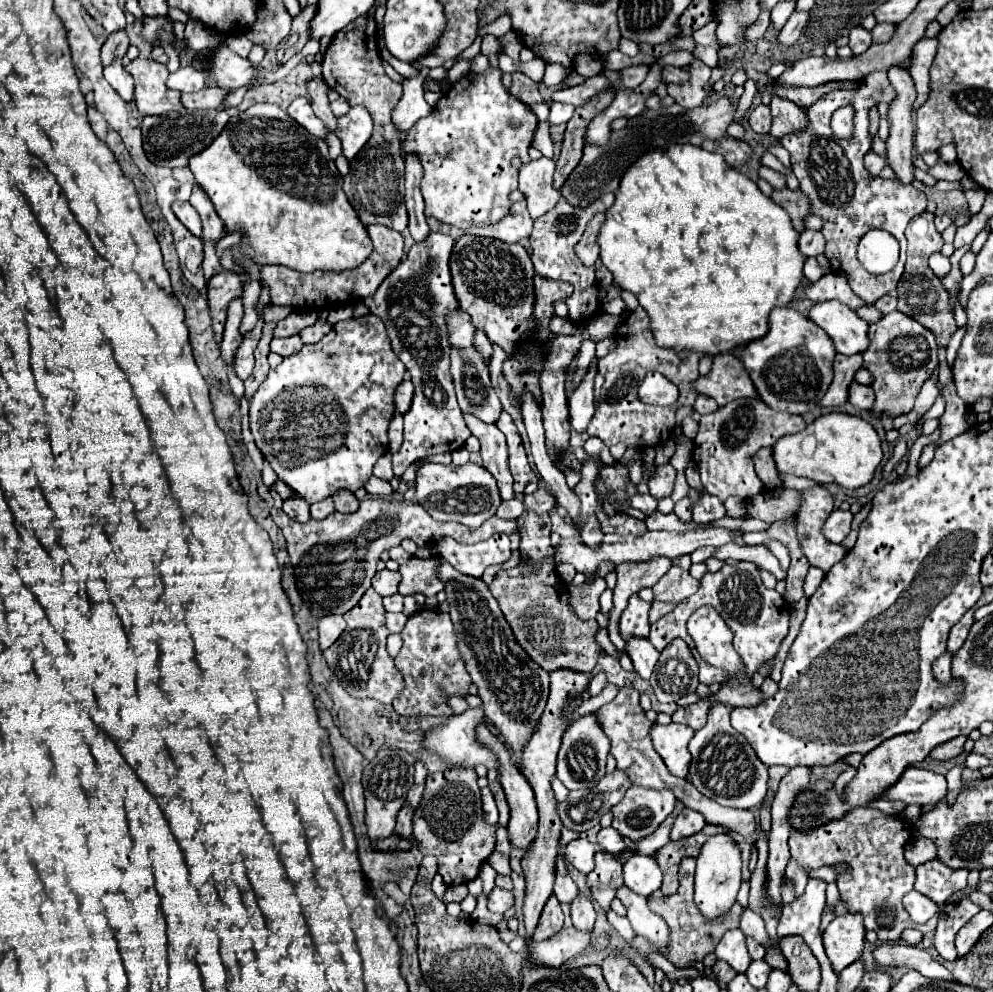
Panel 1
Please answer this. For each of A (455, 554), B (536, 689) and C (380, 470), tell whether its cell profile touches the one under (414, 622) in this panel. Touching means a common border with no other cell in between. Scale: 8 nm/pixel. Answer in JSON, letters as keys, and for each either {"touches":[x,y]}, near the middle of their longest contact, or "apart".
{"A":"apart","B":{"touches":[458,649]},"C":"apart"}

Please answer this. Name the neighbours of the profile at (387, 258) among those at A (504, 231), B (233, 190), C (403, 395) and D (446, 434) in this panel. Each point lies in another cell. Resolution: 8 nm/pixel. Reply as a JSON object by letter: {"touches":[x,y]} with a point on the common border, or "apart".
{"A":"apart","B":{"touches":[323,269]},"C":"apart","D":{"touches":[384,278]}}

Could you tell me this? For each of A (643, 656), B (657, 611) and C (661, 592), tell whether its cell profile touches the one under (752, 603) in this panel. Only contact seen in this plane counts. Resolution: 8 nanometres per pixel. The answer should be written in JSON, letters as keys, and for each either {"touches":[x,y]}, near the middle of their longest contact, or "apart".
{"A":{"touches":[653,645]},"B":{"touches":[663,615]},"C":{"touches":[691,595]}}

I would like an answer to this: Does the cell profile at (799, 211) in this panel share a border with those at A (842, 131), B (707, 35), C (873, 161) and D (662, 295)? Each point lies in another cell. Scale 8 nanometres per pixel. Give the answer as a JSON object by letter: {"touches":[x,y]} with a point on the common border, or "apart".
{"A":"apart","B":"apart","C":"apart","D":{"touches":[786,213]}}

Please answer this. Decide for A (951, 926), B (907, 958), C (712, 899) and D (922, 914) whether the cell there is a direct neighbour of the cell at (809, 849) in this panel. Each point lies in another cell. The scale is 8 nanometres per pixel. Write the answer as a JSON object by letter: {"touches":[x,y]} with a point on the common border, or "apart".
{"A":{"touches":[940,915]},"B":{"touches":[891,941]},"C":"apart","D":{"touches":[908,913]}}

